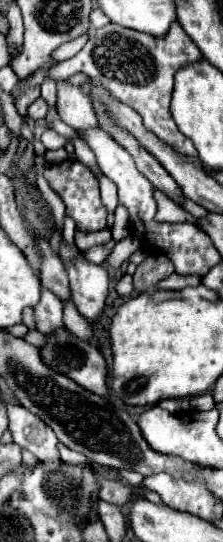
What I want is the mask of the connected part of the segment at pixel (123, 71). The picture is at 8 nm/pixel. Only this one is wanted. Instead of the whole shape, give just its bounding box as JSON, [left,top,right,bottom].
[26,22,202,156]

